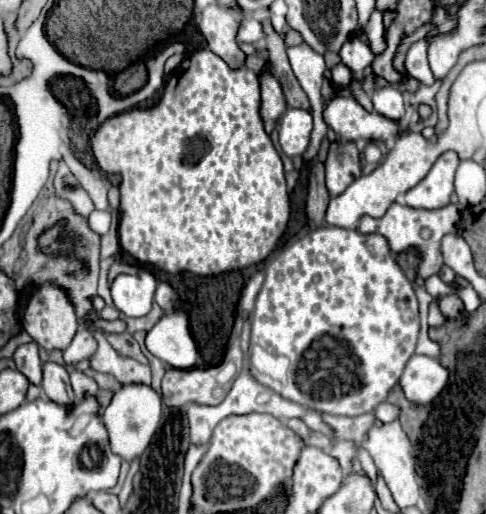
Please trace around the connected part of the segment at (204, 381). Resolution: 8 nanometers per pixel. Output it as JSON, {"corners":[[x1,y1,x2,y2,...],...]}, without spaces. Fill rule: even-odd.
{"corners":[[236,340,228,346,228,352,226,352,220,366,214,366,214,368,208,368,208,370,200,370,200,368,176,370,176,368,170,368,170,370,166,370,164,380,162,380,162,400,168,406,184,406,186,402,204,404,204,406,220,404,226,398,226,394,230,392,232,382,240,374,242,360,244,360,244,356,242,356,242,350,240,350,240,342]]}

